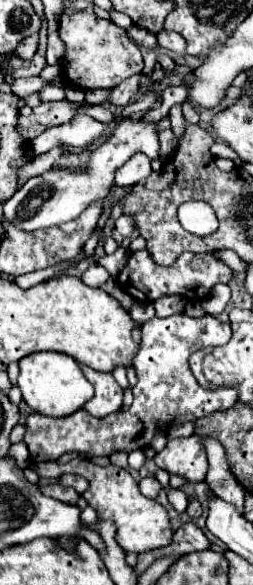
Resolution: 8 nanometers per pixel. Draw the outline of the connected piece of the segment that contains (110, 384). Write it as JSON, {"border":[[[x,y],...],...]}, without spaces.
{"border":[[[80,366],[80,368],[84,372],[84,376],[90,380],[90,384],[94,386],[94,390],[96,390],[94,398],[90,402],[86,402],[84,408],[96,418],[104,418],[104,416],[120,410],[124,392],[118,386],[118,382],[112,378],[112,374],[98,372],[98,370],[92,370],[88,366]]]}

